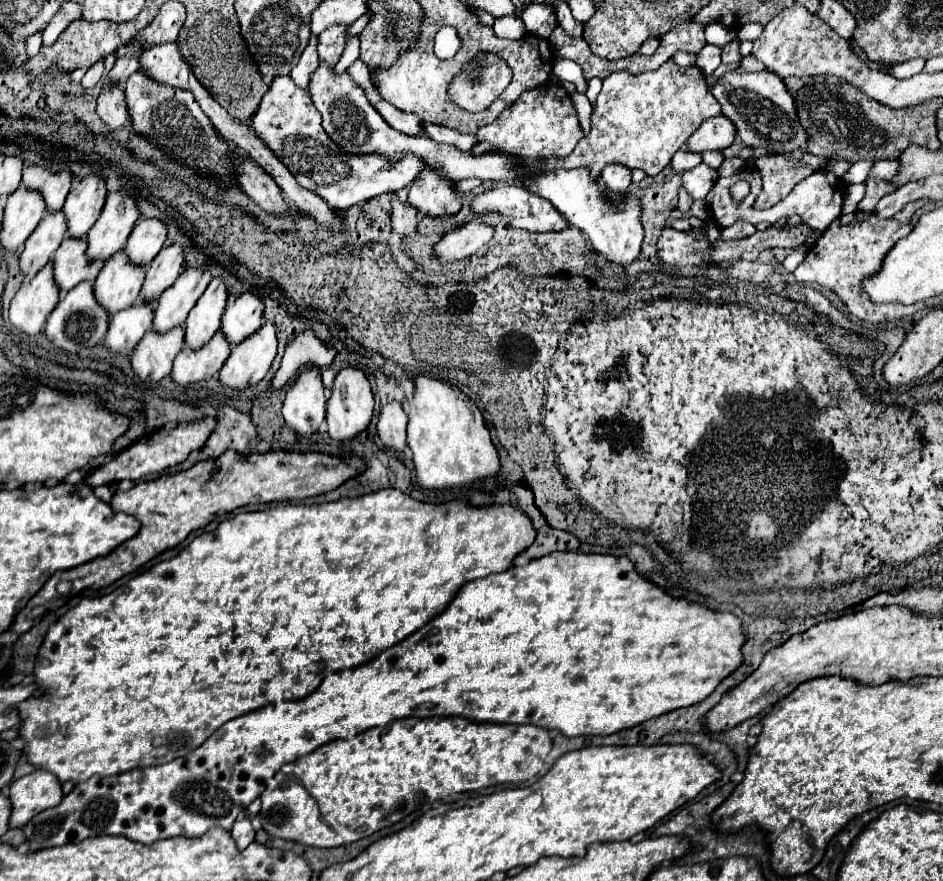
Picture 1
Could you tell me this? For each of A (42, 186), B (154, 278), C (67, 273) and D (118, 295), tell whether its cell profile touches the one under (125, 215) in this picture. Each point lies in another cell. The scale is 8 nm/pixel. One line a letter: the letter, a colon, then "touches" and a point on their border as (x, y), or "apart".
A: apart
B: apart
C: touches (87, 256)
D: touches (114, 253)

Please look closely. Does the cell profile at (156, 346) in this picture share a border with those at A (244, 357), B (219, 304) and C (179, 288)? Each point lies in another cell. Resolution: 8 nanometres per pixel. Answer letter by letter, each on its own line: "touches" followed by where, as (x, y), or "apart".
A: apart
B: touches (184, 336)
C: touches (167, 330)

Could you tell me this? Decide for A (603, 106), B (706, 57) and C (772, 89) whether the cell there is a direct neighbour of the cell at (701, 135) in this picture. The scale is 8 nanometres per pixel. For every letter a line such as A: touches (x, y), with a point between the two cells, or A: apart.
A: touches (699, 126)
B: apart
C: touches (733, 123)

